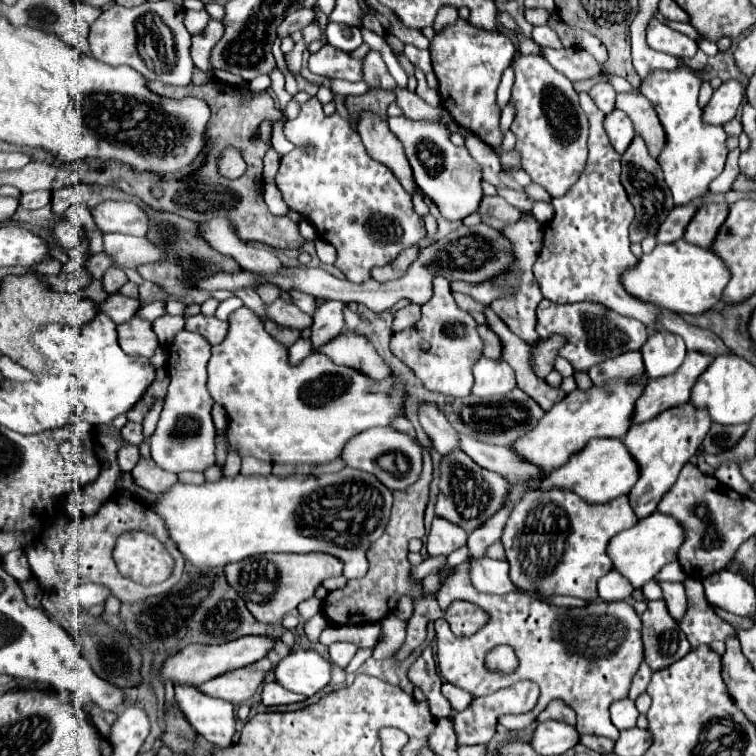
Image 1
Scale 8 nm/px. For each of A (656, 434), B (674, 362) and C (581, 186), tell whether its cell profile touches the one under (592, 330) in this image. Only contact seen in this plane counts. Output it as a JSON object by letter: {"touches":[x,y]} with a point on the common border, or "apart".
{"A":"apart","B":{"touches":[644,342]},"C":{"touches":[600,304]}}

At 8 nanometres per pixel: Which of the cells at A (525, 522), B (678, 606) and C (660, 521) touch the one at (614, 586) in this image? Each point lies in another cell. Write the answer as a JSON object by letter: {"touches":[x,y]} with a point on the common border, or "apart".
{"A":{"touches":[598,580]},"B":"apart","C":{"touches":[625,578]}}

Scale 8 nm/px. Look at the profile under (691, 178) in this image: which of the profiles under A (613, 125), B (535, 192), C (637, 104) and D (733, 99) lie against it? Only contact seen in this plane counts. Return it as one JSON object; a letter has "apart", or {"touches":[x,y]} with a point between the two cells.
{"A":"apart","B":"apart","C":{"touches":[659,120]},"D":{"touches":[708,122]}}

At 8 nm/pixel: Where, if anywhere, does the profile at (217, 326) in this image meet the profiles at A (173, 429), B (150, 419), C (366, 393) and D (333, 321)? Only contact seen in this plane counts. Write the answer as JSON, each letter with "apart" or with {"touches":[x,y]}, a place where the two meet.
{"A":{"touches":[200,335]},"B":"apart","C":{"touches":[226,334]},"D":"apart"}

